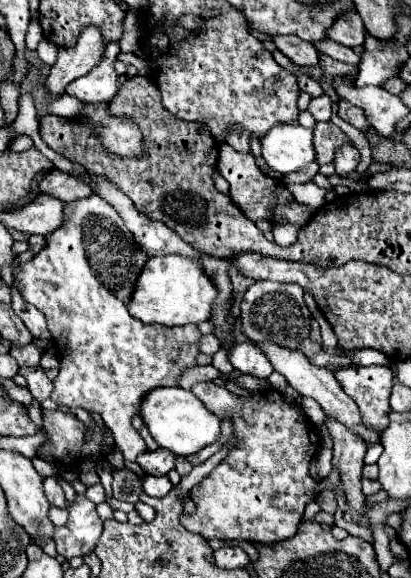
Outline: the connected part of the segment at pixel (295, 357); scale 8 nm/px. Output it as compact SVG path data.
M258 344L258 348L262 348L262 352L266 352L268 360L270 360L272 366L274 366L274 370L276 370L276 372L282 372L282 374L286 376L288 384L290 384L296 392L300 392L302 396L314 398L314 400L322 406L322 410L324 410L326 414L330 414L330 416L334 416L336 420L340 420L342 424L346 424L352 432L356 432L358 436L362 436L366 442L380 442L380 432L376 432L374 428L368 428L368 426L362 424L362 418L360 418L360 412L358 412L356 402L354 402L348 394L344 394L342 386L338 384L336 376L334 376L330 370L312 366L312 364L308 362L308 358L306 358L300 350L286 350L286 348L280 348L280 346L276 346L276 344Z

